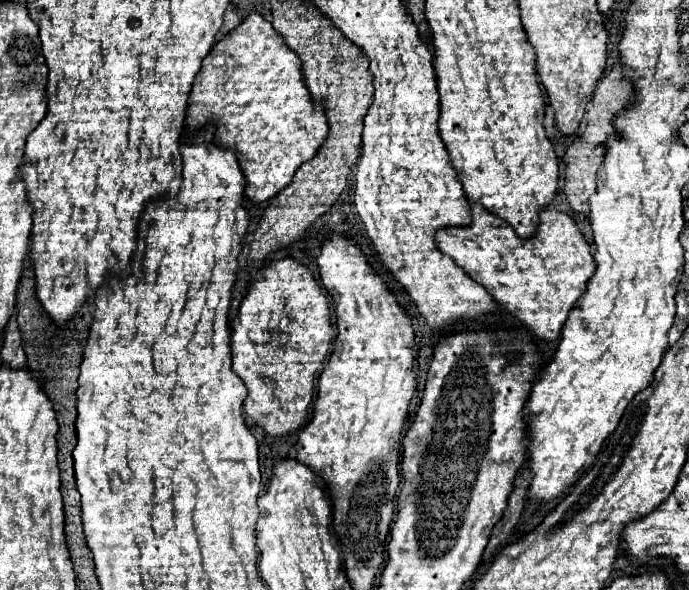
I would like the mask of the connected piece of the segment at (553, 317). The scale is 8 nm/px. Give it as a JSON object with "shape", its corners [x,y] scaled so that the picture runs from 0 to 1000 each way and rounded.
{"shape":[[[684,346],[687,376],[675,386],[643,386],[631,410],[640,427],[657,437],[689,478],[742,529],[774,569],[791,580],[811,573],[823,532],[835,522],[864,464],[864,444],[832,369],[808,356],[788,356],[785,380],[774,403],[753,403],[745,386],[695,346]]]}

